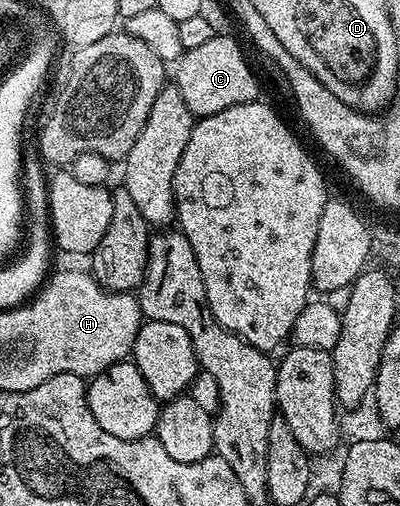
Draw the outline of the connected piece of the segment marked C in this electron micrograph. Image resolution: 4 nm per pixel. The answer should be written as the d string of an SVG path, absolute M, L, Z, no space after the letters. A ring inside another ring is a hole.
M217 34L209 38L209 42L197 46L197 50L184 51L177 67L179 69L173 72L174 87L181 90L185 106L189 106L192 116L196 118L221 114L221 110L229 110L229 106L253 104L260 99L255 72L247 65L242 46L231 36Z

